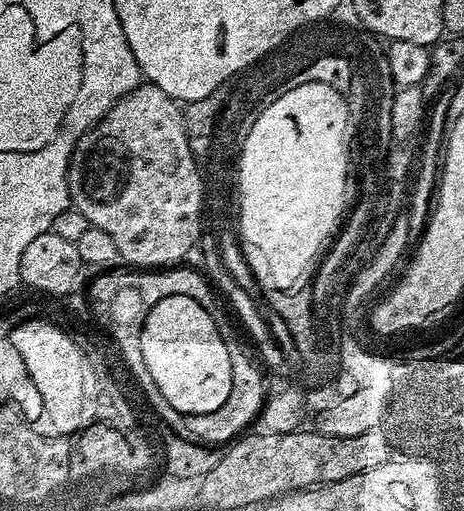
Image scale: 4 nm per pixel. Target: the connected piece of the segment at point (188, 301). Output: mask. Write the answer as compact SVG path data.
M173 296L172 298L164 298L160 302L156 302L156 306L152 306L152 310L148 314L148 318L142 327L142 337L140 338L140 350L142 351L142 361L144 366L148 366L148 374L152 374L152 382L156 382L156 386L160 390L160 394L164 394L164 398L170 403L171 409L176 413L182 412L183 417L199 416L200 414L212 414L212 410L220 410L220 406L224 406L224 401L228 398L228 390L232 390L232 362L228 358L228 346L220 331L220 324L210 317L211 309L205 304L196 302L187 296Z

